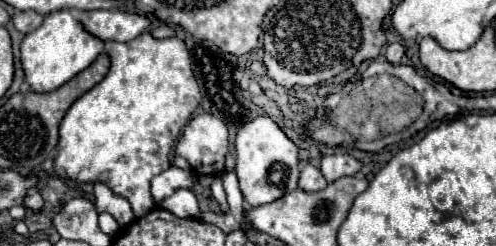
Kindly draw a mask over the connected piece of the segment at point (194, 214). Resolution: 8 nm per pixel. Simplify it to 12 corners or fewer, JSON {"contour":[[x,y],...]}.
{"contour":[[189,189],[175,191],[157,207],[177,217],[199,219],[197,199]]}

